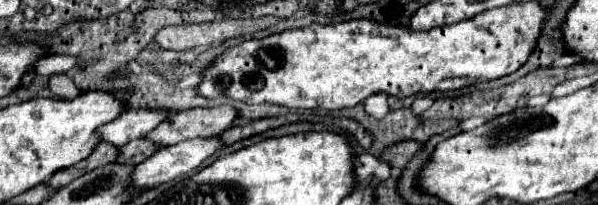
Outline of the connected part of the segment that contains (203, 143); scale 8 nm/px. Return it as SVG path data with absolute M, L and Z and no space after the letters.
M197 138L165 146L133 168L133 172L129 174L129 186L153 188L177 176L183 176L199 168L201 162L217 152L221 146L223 142L219 138Z

